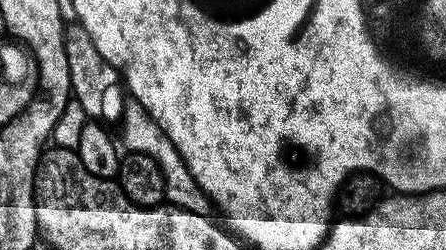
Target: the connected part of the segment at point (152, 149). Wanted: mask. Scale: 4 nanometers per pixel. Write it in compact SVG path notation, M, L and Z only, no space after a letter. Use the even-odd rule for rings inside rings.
M130 96L124 98L123 119L119 122L120 135L118 134L122 149L133 154L144 154L156 161L161 176L164 177L164 196L170 205L180 206L182 210L189 212L207 214L212 209L213 204L197 184L197 180L193 180L185 160L181 160L177 148L171 143L169 136L165 136L163 129L153 120L153 116L149 116L147 109L137 99ZM121 137L123 137L123 142Z

